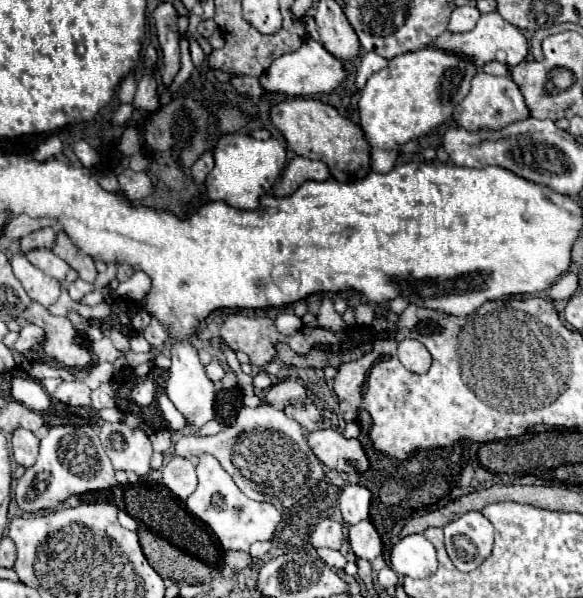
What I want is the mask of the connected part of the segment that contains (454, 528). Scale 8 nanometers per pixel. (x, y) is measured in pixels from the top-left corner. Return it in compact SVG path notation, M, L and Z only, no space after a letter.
M467 512L445 528L445 548L461 572L475 570L493 550L493 526L481 512Z

